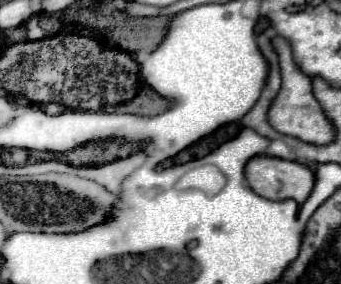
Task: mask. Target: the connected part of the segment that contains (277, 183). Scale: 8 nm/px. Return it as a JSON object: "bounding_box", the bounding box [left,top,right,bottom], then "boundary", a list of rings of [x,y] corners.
{"bounding_box":[244,155,314,203],"boundary":[[[254,155],[244,173],[254,193],[272,201],[294,199],[304,203],[314,187],[314,173],[306,165],[280,157]]]}

